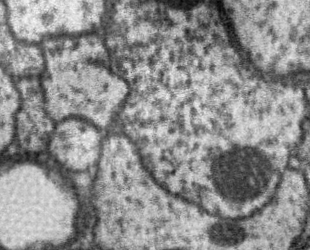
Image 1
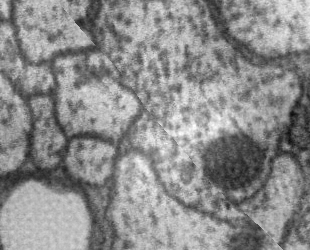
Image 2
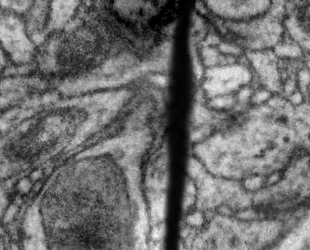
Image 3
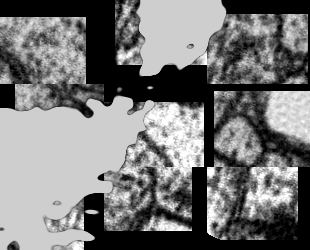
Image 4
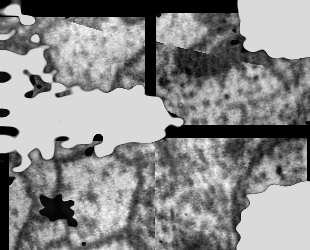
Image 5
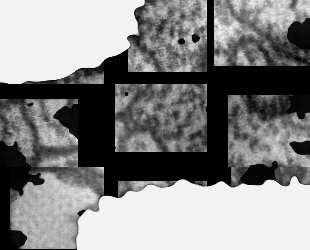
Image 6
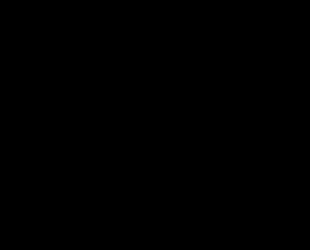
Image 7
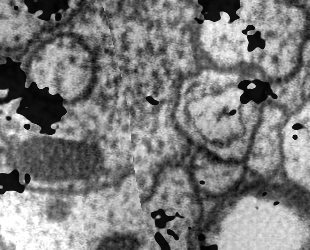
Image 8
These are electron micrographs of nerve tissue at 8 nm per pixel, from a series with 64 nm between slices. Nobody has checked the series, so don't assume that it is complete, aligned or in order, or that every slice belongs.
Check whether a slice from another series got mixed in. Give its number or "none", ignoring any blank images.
3

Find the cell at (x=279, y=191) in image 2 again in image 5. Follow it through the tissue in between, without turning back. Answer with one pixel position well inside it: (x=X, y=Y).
(x=136, y=35)

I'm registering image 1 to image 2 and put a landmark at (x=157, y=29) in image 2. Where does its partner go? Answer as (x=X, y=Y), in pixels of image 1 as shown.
(x=171, y=41)

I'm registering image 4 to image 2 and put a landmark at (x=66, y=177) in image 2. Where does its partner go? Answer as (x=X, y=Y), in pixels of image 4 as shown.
(x=269, y=139)

